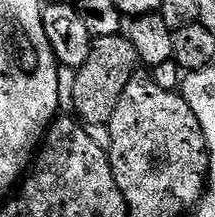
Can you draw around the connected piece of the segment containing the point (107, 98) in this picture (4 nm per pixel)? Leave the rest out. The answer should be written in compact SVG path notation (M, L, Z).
M117 34L94 38L88 60L76 71L76 84L72 88L74 94L73 113L87 127L109 127L112 112L116 112L116 104L120 104L120 96L124 96L124 88L128 88L128 80L132 80L140 63L136 56L136 48L132 48L129 37Z

